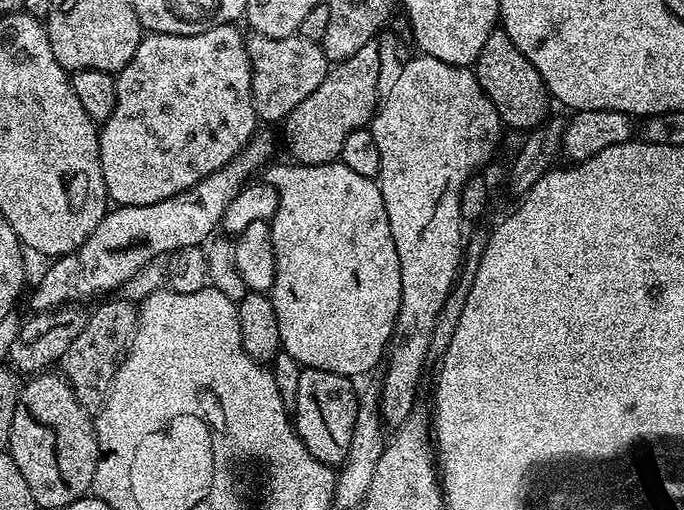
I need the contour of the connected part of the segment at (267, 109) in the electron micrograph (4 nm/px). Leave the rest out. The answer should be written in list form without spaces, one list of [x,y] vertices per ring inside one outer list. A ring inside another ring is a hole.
[[[255,34],[247,37],[248,57],[252,67],[252,105],[256,111],[257,121],[283,121],[291,114],[294,106],[302,102],[326,78],[330,62],[324,57],[323,47],[317,41],[307,40],[301,36],[286,38],[266,38]]]

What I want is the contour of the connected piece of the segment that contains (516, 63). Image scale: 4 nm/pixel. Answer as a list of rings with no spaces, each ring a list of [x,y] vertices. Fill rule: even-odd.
[[[502,30],[494,31],[490,38],[486,38],[486,46],[478,54],[474,71],[482,90],[494,102],[494,110],[498,110],[501,125],[512,128],[524,128],[531,130],[539,128],[550,116],[548,104],[550,105],[550,93],[544,84],[544,79],[534,70],[534,66],[510,42],[508,35]]]

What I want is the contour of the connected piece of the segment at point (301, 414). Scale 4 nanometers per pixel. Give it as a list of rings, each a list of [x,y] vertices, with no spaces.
[[[304,368],[298,378],[297,408],[294,411],[294,427],[300,440],[318,458],[318,462],[329,466],[339,466],[350,450],[350,438],[354,434],[357,389],[352,389],[353,381],[326,370]]]

